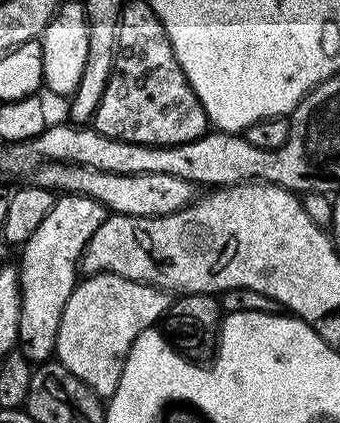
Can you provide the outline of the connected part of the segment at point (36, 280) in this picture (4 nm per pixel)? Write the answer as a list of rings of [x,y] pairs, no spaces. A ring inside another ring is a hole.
[[[59,195],[48,218],[40,222],[32,238],[21,245],[22,257],[16,260],[20,286],[20,328],[17,351],[31,362],[46,362],[55,355],[64,306],[80,279],[80,261],[86,244],[106,221],[106,207],[96,198]]]

